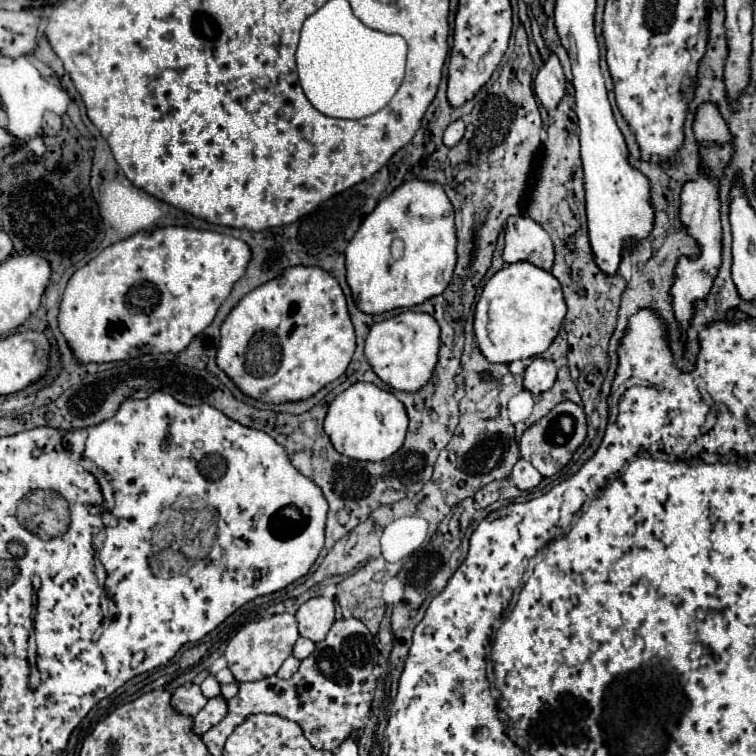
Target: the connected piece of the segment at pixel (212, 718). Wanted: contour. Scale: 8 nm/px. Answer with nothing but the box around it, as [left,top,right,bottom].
[193,697,227,735]

